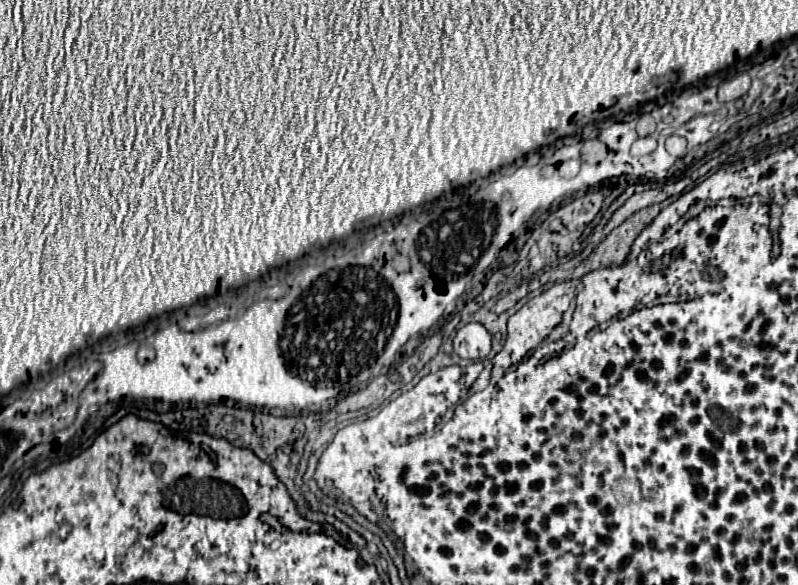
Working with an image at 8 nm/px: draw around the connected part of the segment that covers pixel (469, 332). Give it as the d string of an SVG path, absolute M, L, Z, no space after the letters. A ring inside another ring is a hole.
M468 323L456 331L452 347L458 357L478 361L490 353L490 341L492 335L484 329L484 325Z

